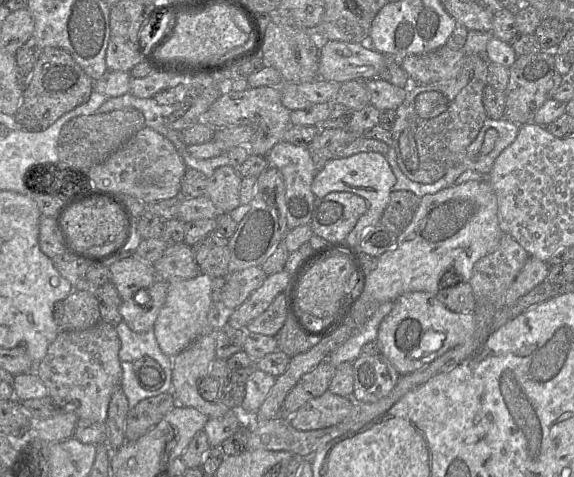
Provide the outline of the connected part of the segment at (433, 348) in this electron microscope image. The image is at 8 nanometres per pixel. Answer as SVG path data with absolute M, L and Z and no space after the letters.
M409 292L392 302L392 310L378 328L377 345L383 354L403 376L422 369L448 350L463 344L475 332L473 313L456 313L442 304L436 295Z

